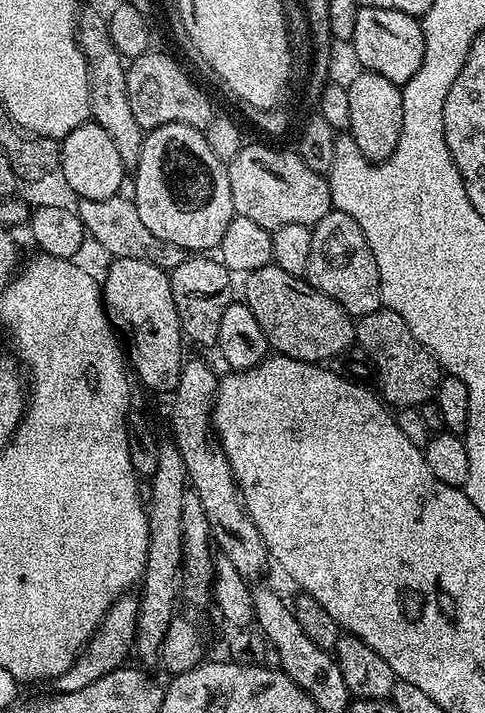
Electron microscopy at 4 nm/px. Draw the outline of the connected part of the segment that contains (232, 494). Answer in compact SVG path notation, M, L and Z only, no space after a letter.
M185 359L178 386L171 397L171 439L185 462L187 483L196 490L203 509L206 510L211 543L218 549L219 555L230 558L230 563L234 570L238 570L238 574L242 574L249 582L256 582L270 565L270 557L258 526L254 526L248 509L244 507L240 485L236 483L230 462L212 430L212 401L216 398L217 383L217 373L212 373L212 368L206 361Z

